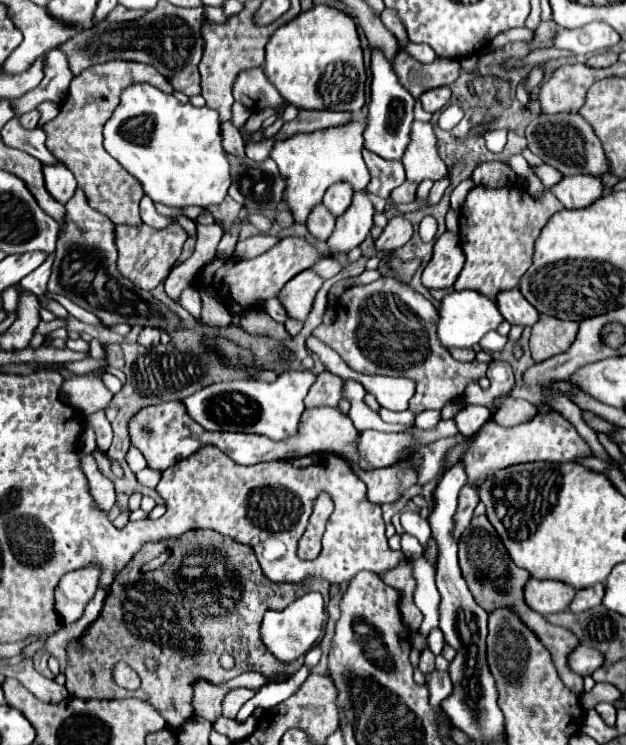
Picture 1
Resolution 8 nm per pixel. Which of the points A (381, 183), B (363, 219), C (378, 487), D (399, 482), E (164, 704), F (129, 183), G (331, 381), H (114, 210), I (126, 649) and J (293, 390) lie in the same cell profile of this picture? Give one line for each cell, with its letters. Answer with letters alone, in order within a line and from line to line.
A
B
C D
E I
F H
G
J

